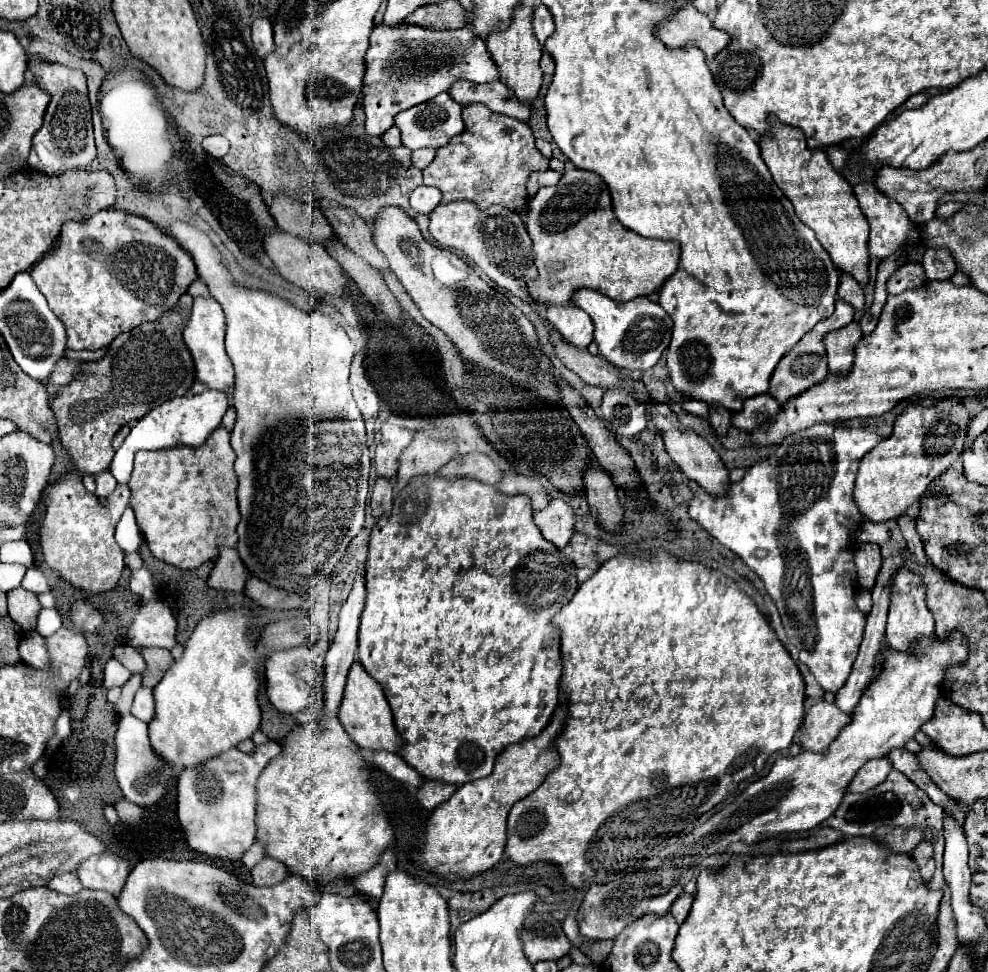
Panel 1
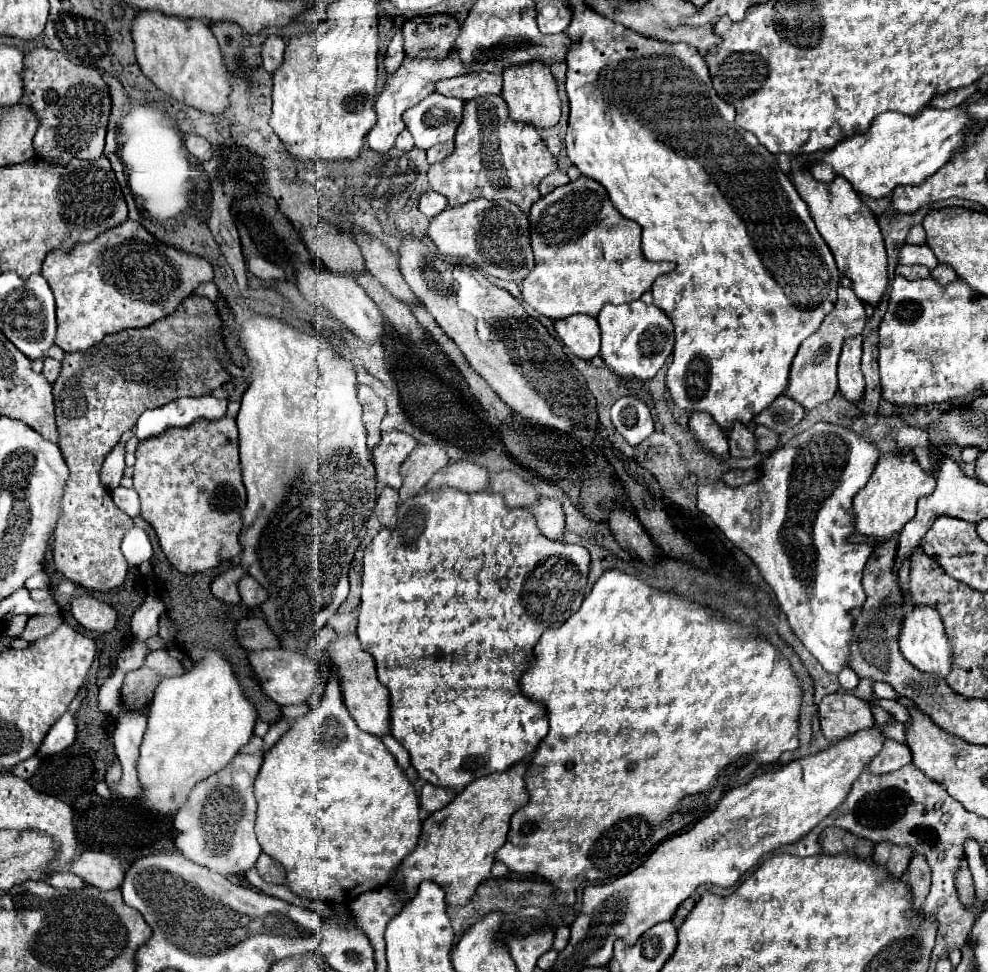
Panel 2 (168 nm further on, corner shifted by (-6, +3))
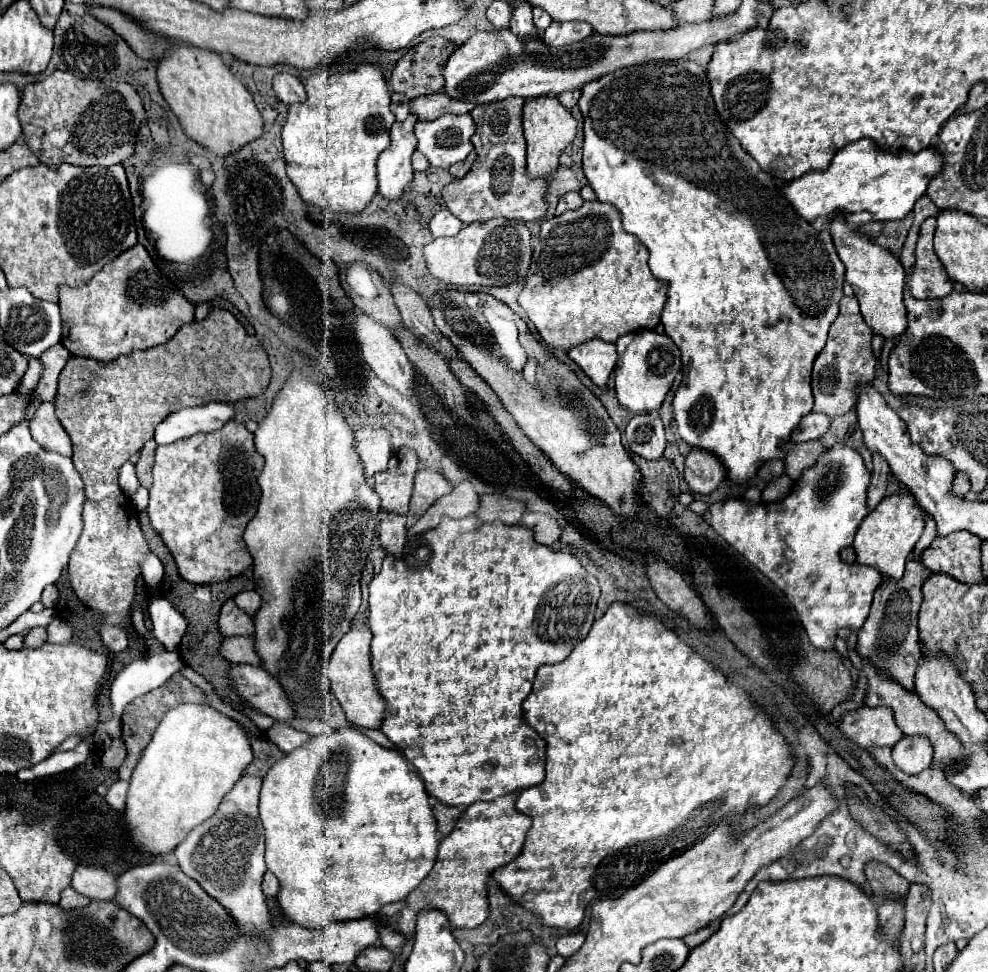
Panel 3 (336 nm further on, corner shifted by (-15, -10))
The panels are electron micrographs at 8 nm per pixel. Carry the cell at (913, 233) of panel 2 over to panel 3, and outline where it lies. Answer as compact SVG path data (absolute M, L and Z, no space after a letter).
M935 216L927 218L921 226L917 248L915 248L915 266L909 274L909 294L913 298L943 298L953 286L947 278L947 272L933 250L933 232L935 232Z

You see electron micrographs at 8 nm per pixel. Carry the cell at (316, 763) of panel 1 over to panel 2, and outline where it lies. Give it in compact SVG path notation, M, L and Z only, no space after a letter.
M330 669L328 675L328 685L324 691L324 697L320 701L318 707L310 709L306 715L294 719L294 723L290 725L290 729L286 731L286 735L282 735L282 739L266 753L264 763L260 767L260 773L256 777L256 801L258 801L258 817L256 817L256 835L258 841L262 845L262 851L266 855L270 855L272 859L276 859L278 863L284 865L286 869L286 885L300 897L310 897L310 899L318 899L318 901L326 901L326 903L350 903L354 901L360 893L370 891L370 889L378 889L382 885L386 885L386 881L392 877L392 871L402 863L402 859L416 847L418 835L420 835L420 817L418 817L418 797L414 787L410 785L410 781L406 779L406 773L400 769L400 765L396 763L396 759L388 753L388 749L382 745L380 737L370 735L366 731L360 731L354 723L354 719L350 717L344 699L342 699L342 687L338 681L338 675L334 669Z

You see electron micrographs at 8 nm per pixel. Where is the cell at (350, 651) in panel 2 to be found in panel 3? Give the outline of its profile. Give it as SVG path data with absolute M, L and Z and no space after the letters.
M353 622L349 632L339 640L335 646L335 652L329 660L329 680L333 686L333 694L339 700L341 708L347 714L349 724L361 726L361 728L379 728L379 722L383 720L383 698L379 692L375 692L375 678L371 672L371 630L367 624Z

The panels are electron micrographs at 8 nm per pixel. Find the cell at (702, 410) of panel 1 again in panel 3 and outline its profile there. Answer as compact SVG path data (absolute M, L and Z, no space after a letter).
M691 450L685 460L685 482L695 494L711 494L725 480L723 464L705 450Z

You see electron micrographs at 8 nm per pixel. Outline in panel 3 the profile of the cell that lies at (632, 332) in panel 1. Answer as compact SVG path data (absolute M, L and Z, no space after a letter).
M639 330L617 340L619 360L615 366L615 392L619 404L635 414L659 410L677 372L681 370L681 352L665 334Z

